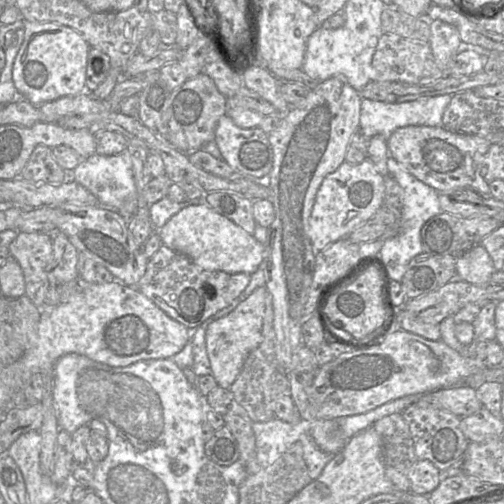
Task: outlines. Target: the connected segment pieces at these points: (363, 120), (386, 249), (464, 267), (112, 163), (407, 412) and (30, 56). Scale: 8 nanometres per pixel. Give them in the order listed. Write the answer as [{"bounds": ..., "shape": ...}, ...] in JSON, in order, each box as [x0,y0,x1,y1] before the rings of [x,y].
[{"bounds":[359,95,453,138],"shape":[[[453,95],[423,97],[403,103],[387,103],[363,98],[361,100],[359,131],[366,137],[382,135],[388,138],[397,129],[406,126],[442,127],[442,116]]]},{"bounds":[378,158,442,282],"shape":[[[394,158],[387,160],[388,172],[397,181],[403,192],[403,202],[401,210],[401,231],[398,235],[385,239],[378,252],[379,257],[386,265],[391,280],[401,282],[410,260],[422,253],[420,230],[426,221],[435,215],[442,213],[439,203],[439,193],[411,175]]]},{"bounds":[456,244,495,284],"shape":[[[481,244],[474,246],[456,260],[457,278],[471,284],[489,284],[495,271],[490,255]]]},{"bounds":[67,151,138,219],"shape":[[[127,151],[114,156],[94,154],[82,160],[69,172],[67,181],[74,181],[86,188],[107,209],[117,211],[121,216],[130,219],[138,209],[138,192],[133,175],[133,164]]]},{"bounds":[401,403,470,471],"shape":[[[417,403],[406,408],[401,414],[408,424],[418,459],[429,460],[440,471],[461,464],[470,443],[461,430],[461,417],[443,409],[422,407]]]},{"bounds":[12,18,90,106],"shape":[[[23,18],[23,43],[15,57],[12,78],[20,96],[35,106],[86,91],[86,68],[90,45],[73,28],[56,22]]]}]

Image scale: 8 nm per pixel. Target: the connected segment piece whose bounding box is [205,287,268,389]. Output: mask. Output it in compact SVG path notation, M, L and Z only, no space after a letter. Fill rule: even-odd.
M259 287L229 314L208 325L205 334L206 351L211 375L214 376L219 387L228 389L232 385L249 353L263 341L262 327L267 297L267 289Z

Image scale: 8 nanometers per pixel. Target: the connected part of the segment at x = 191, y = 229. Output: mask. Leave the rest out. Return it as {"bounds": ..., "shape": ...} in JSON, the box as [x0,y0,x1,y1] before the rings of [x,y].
{"bounds":[156,204,266,275],"shape":[[[188,204],[156,230],[163,245],[185,255],[205,271],[251,275],[266,260],[264,244],[206,204]]]}

